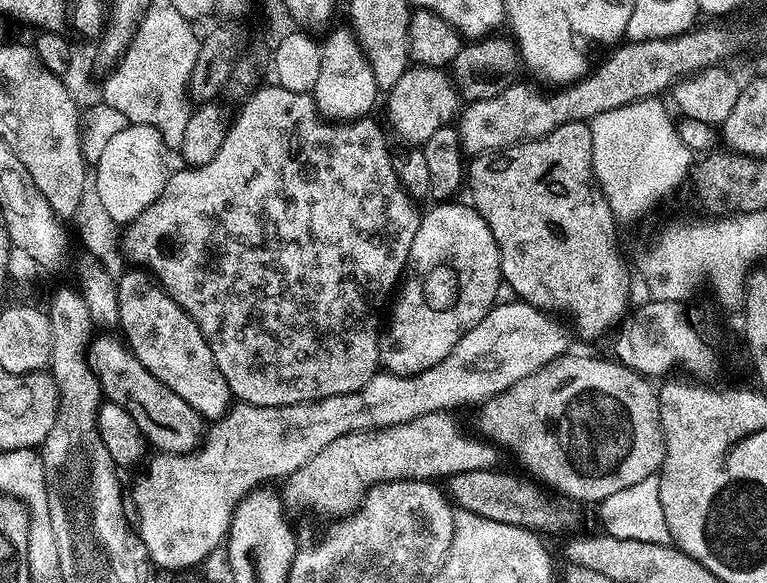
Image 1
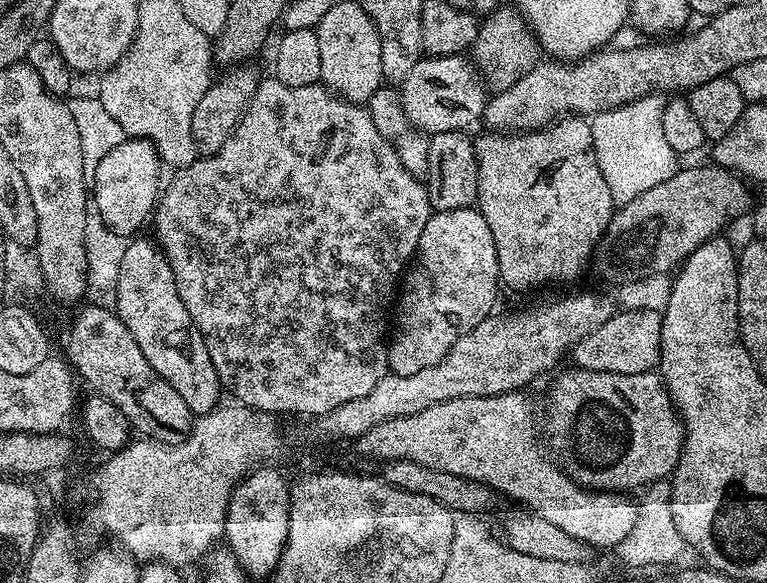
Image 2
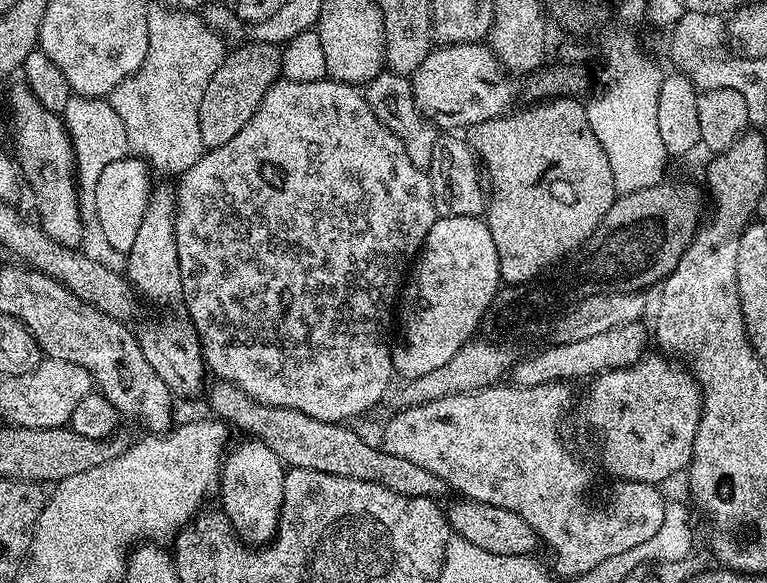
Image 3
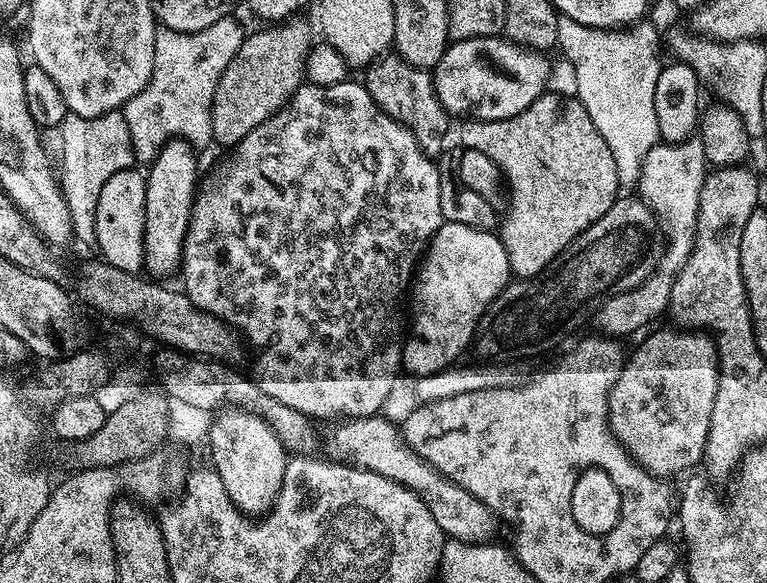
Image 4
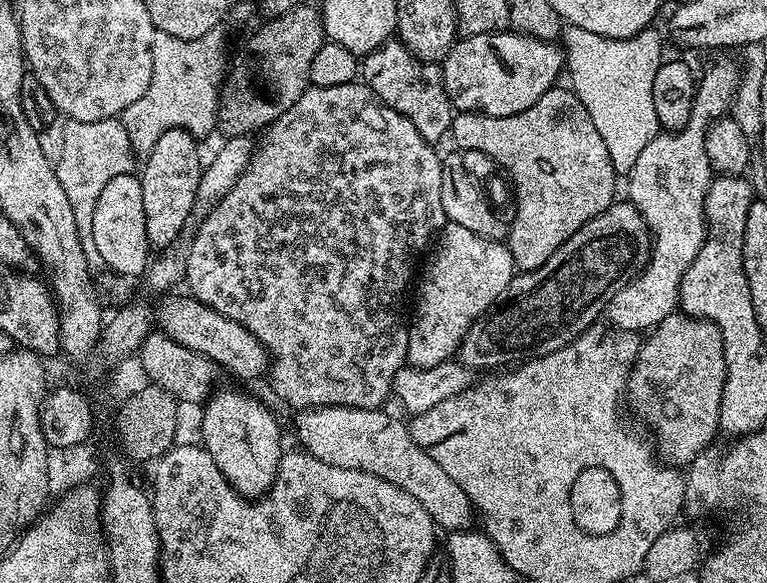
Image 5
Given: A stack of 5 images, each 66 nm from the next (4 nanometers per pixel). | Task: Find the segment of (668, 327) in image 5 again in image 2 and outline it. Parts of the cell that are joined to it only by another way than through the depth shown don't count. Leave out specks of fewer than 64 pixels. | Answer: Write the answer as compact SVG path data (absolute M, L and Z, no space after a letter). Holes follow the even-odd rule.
M573 367L571 371L566 373L561 380L554 381L552 389L548 392L548 444L546 440L546 448L563 472L582 488L593 492L615 492L617 494L627 493L629 491L627 488L640 488L643 484L652 486L657 481L671 477L676 471L676 463L680 461L680 451L684 445L684 426L680 422L679 412L672 405L672 399L668 389L664 387L663 379L652 370L638 374L614 374Z

